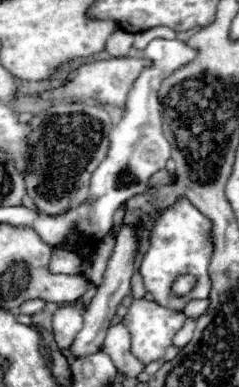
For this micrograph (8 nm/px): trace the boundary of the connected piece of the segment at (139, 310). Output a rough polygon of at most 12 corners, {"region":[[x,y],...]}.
{"region":[[133,299],[123,317],[131,353],[159,361],[185,313]]}

